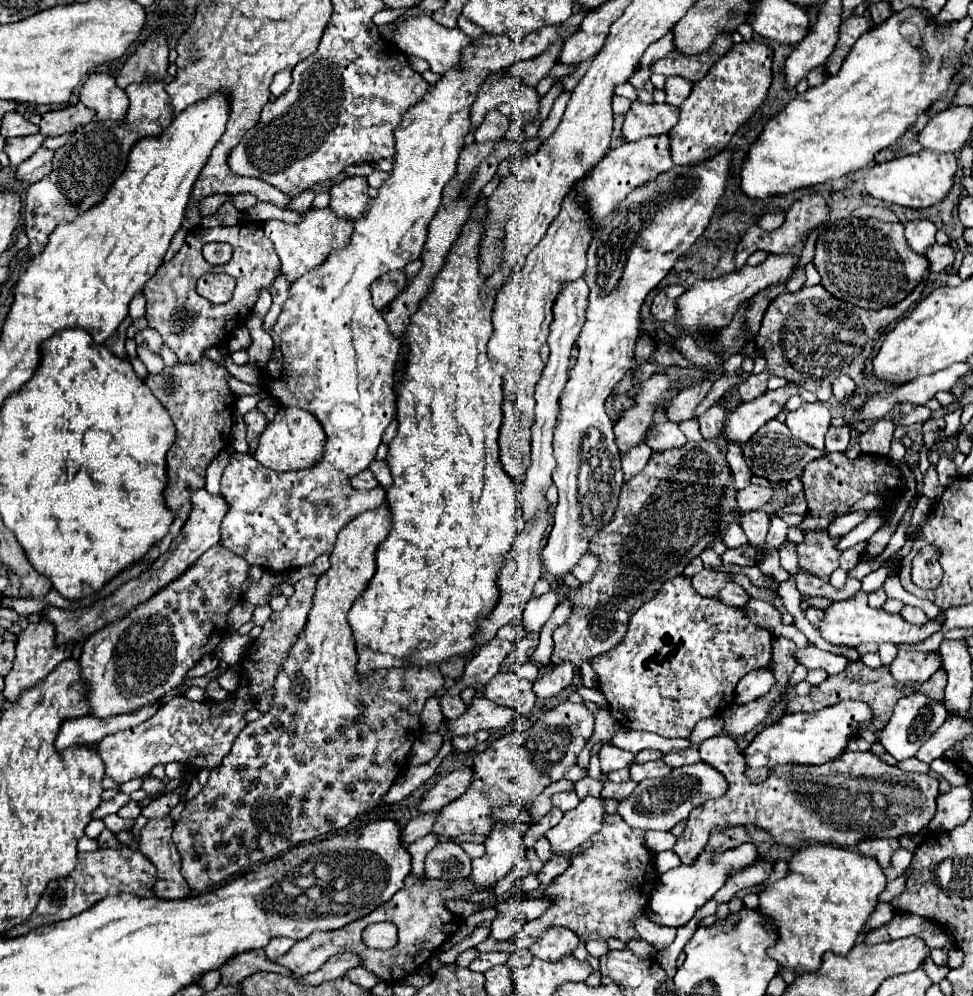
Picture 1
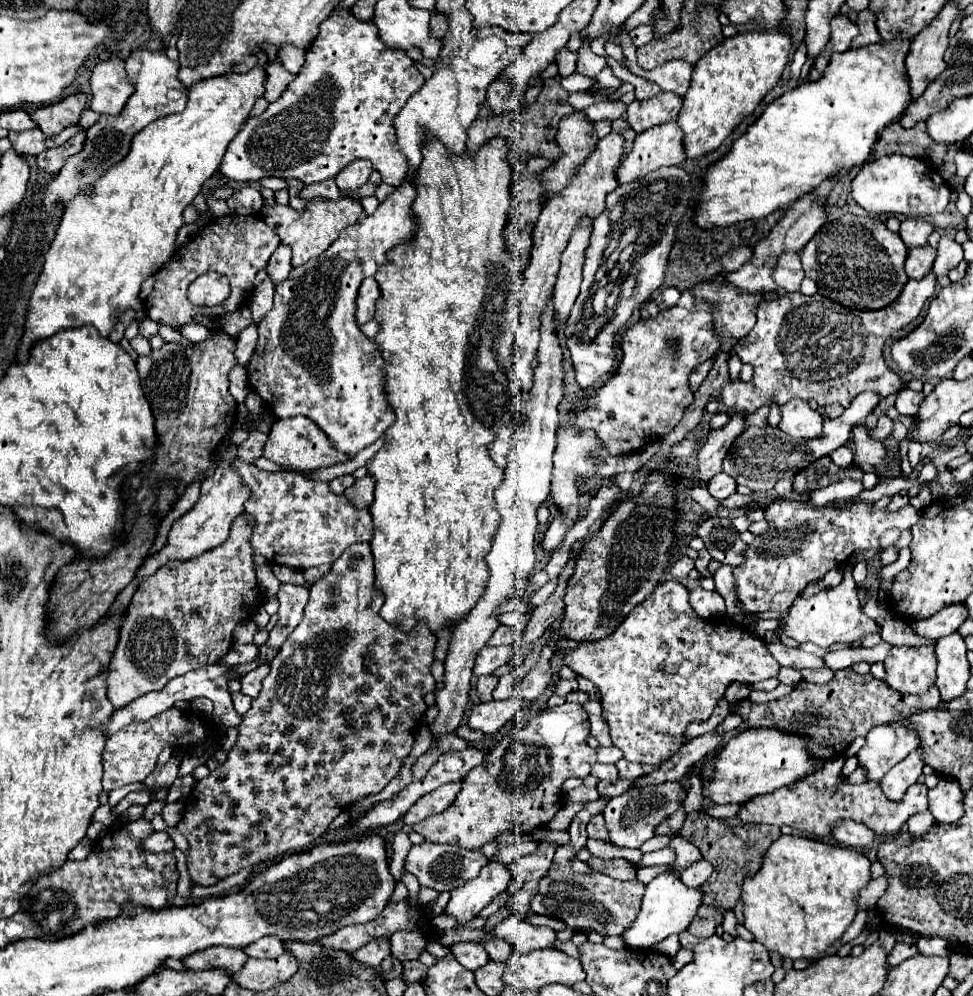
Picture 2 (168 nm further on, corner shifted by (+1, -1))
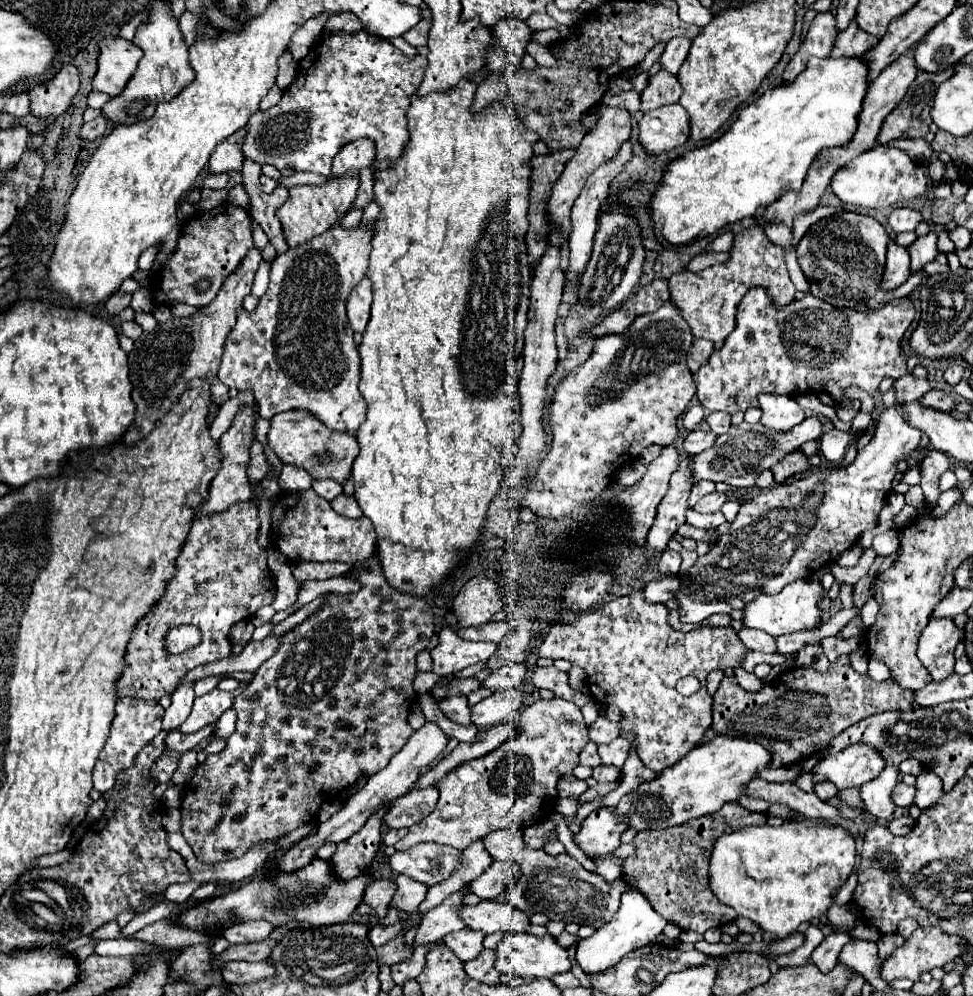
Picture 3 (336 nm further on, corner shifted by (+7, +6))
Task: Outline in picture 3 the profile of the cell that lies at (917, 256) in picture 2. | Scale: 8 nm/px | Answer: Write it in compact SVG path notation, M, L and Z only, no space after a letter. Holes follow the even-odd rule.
M894 241L888 243L888 255L886 255L886 267L880 287L884 291L900 287L910 277L910 255L906 247L896 245Z

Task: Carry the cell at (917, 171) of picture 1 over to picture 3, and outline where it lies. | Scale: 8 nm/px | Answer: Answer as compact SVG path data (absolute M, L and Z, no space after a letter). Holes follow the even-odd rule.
M876 145L870 151L846 163L842 169L838 169L830 181L830 189L842 203L884 209L900 201L908 201L918 195L924 195L926 181L928 179L922 171L922 165L914 163L904 151L892 145Z

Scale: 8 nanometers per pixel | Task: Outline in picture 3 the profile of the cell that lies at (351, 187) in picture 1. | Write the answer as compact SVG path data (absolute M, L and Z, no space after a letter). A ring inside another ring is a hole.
M356 139L346 143L334 157L332 163L332 175L344 175L350 169L364 169L370 167L374 163L376 157L376 147L372 143L372 139Z

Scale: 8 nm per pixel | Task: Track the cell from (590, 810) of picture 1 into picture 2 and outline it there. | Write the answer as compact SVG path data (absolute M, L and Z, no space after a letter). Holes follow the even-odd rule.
M542 842L542 844L538 844L538 848L532 854L528 854L528 856L520 858L518 862L510 864L512 876L522 880L522 882L542 878L544 872L548 872L548 868L552 866L552 858L554 858L556 850L558 850L556 842Z

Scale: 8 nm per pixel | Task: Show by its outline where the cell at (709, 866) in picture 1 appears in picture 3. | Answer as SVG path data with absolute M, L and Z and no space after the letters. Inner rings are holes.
M626 891L620 899L620 909L612 917L612 921L608 921L604 927L596 929L594 935L578 941L576 961L586 975L602 973L602 971L614 967L626 953L634 951L638 947L644 947L644 945L652 945L656 941L656 937L662 933L666 923L668 923L666 919L662 919L660 915L654 913L654 909L650 907L648 899L642 893Z

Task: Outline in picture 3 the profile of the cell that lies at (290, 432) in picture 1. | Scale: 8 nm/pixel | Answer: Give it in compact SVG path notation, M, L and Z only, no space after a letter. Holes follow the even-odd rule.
M292 409L272 417L268 441L284 465L294 465L312 475L312 479L334 479L344 485L350 479L352 463L358 455L356 437L328 429L318 417L306 409Z

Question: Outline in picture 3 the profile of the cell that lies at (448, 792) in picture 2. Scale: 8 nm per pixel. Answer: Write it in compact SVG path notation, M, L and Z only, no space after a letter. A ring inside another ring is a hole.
M436 787L410 789L406 795L394 799L390 803L390 809L384 813L382 821L390 829L412 827L418 821L422 821L436 807L436 801L438 801Z

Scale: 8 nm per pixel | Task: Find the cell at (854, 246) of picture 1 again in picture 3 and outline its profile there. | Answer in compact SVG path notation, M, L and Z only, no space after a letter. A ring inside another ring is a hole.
M842 211L814 223L814 227L810 227L810 231L806 233L806 237L802 237L796 249L798 263L810 283L810 293L836 307L856 307L860 301L872 297L878 291L878 283L882 281L888 241L890 237L886 229L874 217L852 213L852 211Z

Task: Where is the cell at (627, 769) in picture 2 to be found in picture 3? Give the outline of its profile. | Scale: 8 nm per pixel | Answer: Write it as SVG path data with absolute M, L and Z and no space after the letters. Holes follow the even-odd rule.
M618 737L618 739L610 741L608 745L598 745L598 755L604 765L622 767L622 763L626 761L628 749L630 749L630 741L624 737Z

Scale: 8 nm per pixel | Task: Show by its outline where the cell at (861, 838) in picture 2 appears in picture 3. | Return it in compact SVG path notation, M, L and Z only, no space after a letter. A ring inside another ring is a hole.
M752 779L746 785L744 795L754 797L754 799L764 799L768 803L786 805L788 809L796 811L800 817L808 817L808 819L824 817L826 821L834 823L845 819L837 808L825 801L820 801L814 793L800 791L798 785L794 783L768 783L762 779Z

